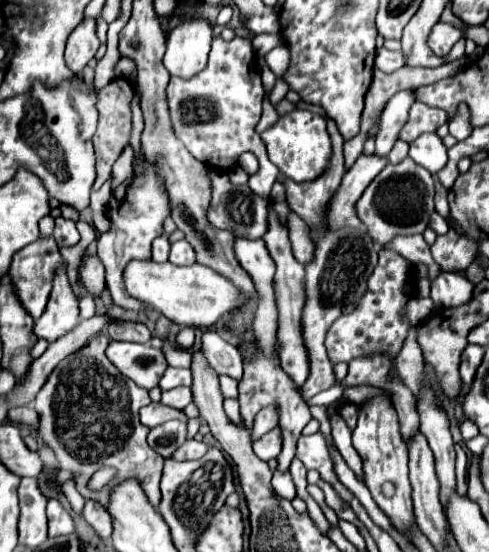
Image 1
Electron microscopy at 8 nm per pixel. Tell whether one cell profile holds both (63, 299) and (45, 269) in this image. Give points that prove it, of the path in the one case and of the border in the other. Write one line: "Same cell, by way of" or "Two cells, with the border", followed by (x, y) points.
Two cells, with the border (34, 320), (38, 320), (43, 315), (51, 290), (53, 289), (54, 277), (56, 277), (56, 273), (60, 269), (65, 268)

